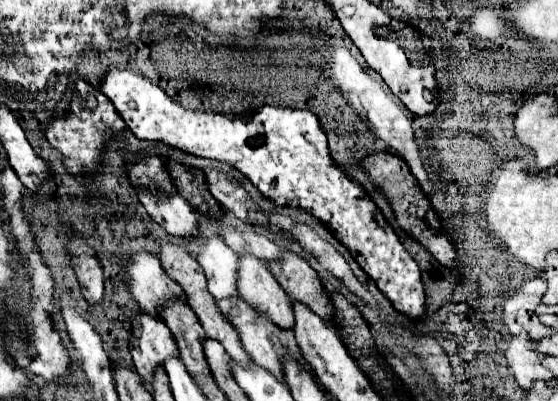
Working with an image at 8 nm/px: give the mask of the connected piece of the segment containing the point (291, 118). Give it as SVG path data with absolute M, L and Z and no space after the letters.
M111 69L103 79L101 91L111 99L137 139L165 143L167 147L181 149L195 157L229 163L241 171L263 197L275 201L277 207L299 207L321 219L399 313L413 319L425 315L425 289L415 259L405 251L365 189L333 163L327 137L311 111L269 105L261 107L257 115L245 117L189 111L169 99L165 91L149 79L123 69Z

